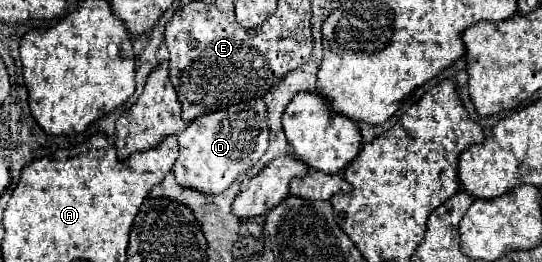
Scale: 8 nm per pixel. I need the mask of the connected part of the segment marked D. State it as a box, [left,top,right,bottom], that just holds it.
[173,100,269,194]

